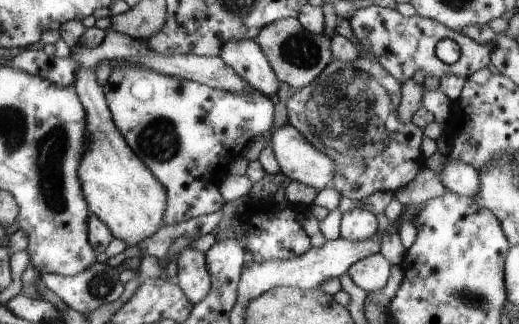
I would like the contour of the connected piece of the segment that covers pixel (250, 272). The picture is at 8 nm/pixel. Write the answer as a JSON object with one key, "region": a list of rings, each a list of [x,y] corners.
{"region":[[[374,236],[371,240],[353,242],[342,239],[327,241],[320,248],[308,250],[300,257],[290,257],[285,261],[254,261],[250,262],[241,273],[241,280],[237,289],[237,304],[248,305],[252,300],[261,297],[267,291],[275,287],[293,287],[302,291],[320,289],[321,284],[331,278],[340,279],[347,274],[349,269],[357,262],[369,255],[380,251],[380,236]]]}

